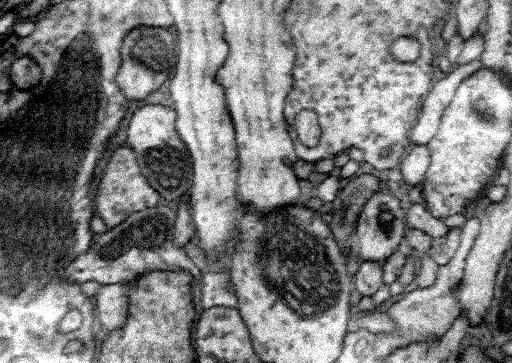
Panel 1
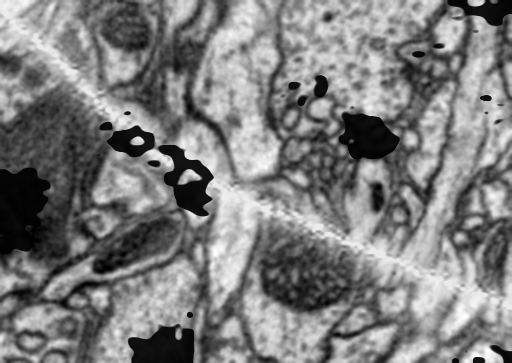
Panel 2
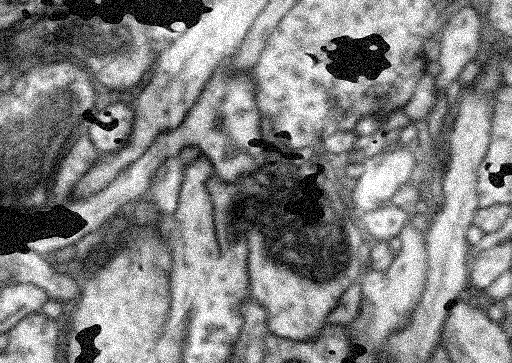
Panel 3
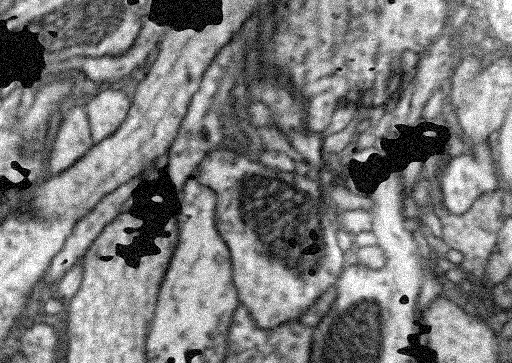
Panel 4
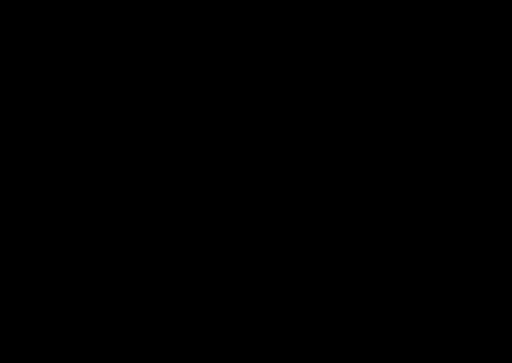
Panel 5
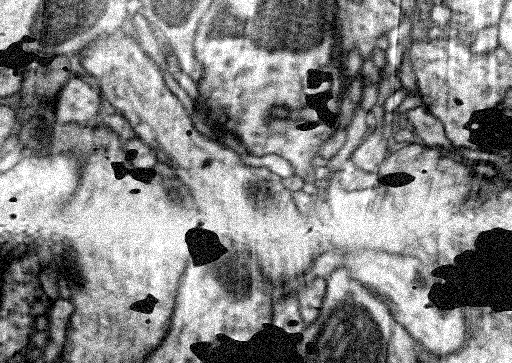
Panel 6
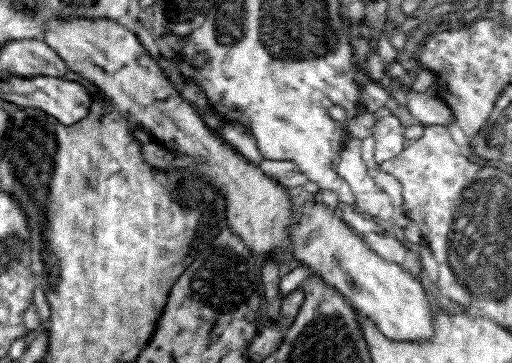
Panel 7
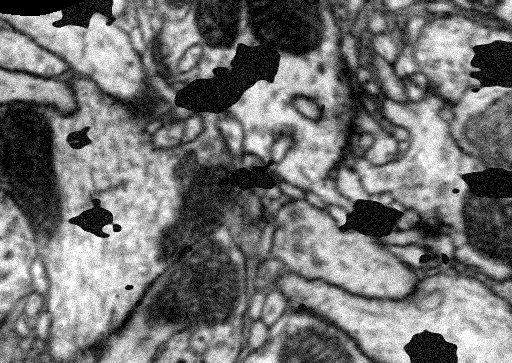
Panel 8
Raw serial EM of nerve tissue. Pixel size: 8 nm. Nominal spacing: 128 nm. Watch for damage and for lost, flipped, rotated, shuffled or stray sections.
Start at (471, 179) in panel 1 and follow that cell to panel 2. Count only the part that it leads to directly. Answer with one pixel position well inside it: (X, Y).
(421, 165)

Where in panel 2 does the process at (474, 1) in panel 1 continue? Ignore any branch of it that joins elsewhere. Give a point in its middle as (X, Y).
(449, 32)

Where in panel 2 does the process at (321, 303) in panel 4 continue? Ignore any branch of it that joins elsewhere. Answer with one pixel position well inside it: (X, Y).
(360, 317)

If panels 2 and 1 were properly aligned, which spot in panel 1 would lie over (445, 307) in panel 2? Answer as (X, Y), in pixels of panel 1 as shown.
(432, 303)

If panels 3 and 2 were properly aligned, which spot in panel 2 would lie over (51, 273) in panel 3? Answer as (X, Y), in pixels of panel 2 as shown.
(69, 266)

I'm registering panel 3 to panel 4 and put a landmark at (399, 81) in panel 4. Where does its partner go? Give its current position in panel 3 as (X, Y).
(415, 73)

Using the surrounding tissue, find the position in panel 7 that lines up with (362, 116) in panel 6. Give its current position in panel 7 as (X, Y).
(376, 107)

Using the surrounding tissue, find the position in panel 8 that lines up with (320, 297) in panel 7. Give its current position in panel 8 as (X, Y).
(314, 295)

